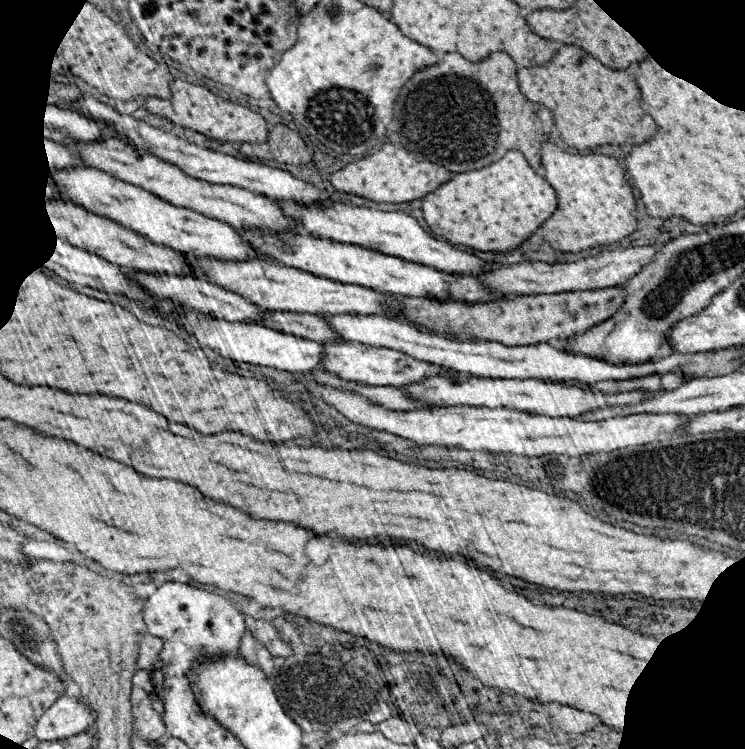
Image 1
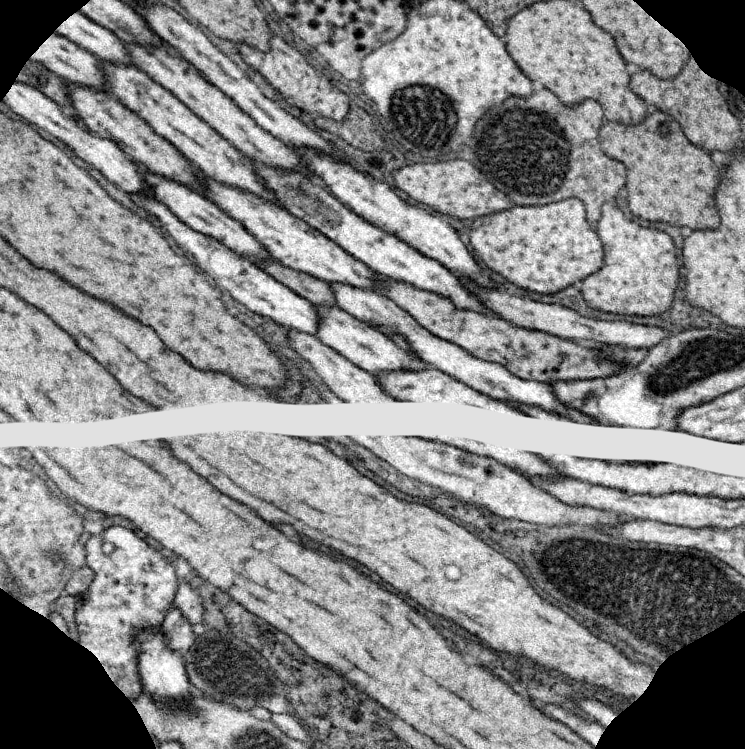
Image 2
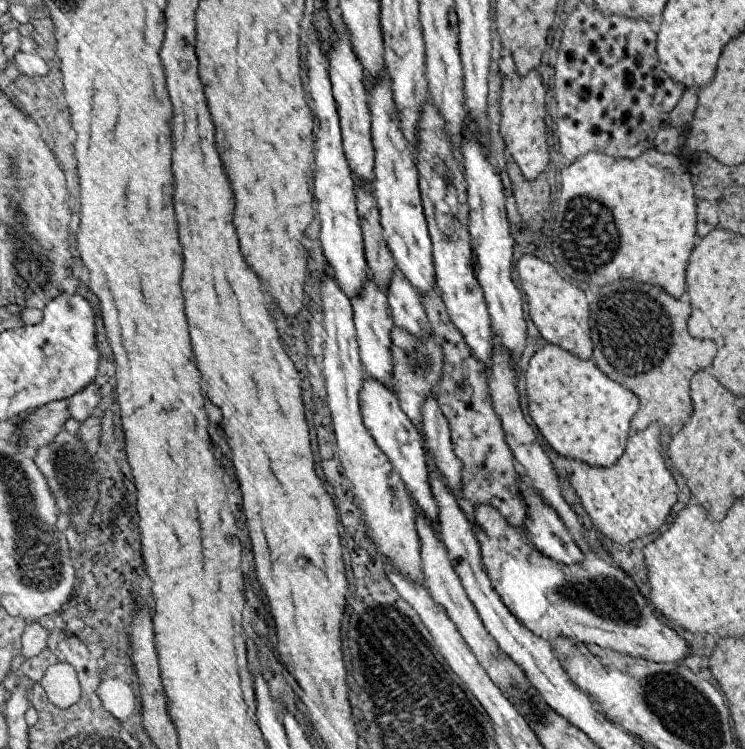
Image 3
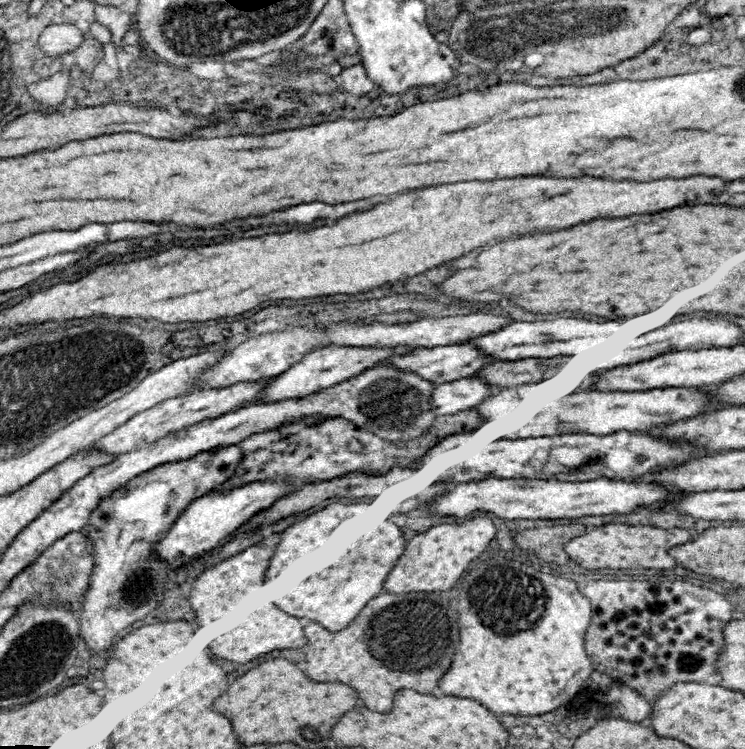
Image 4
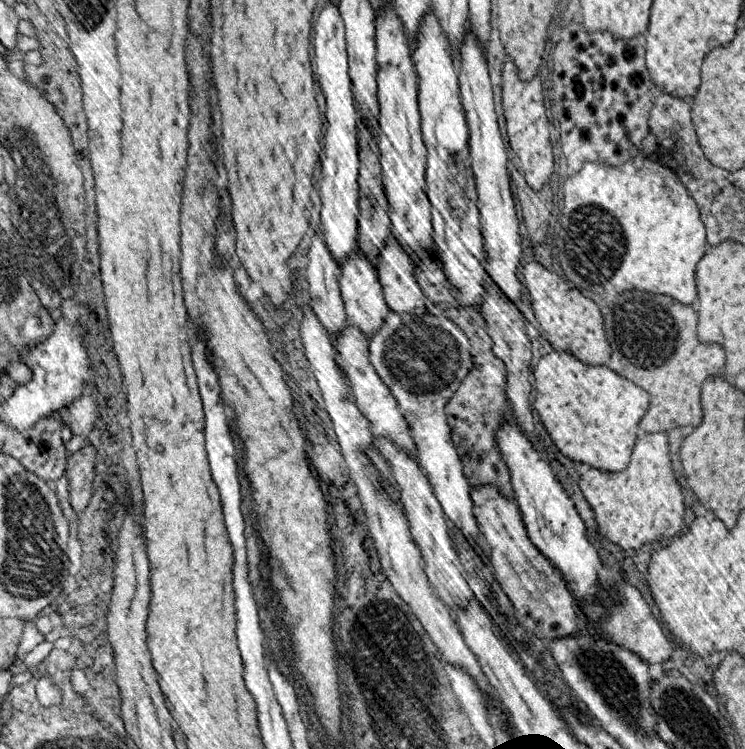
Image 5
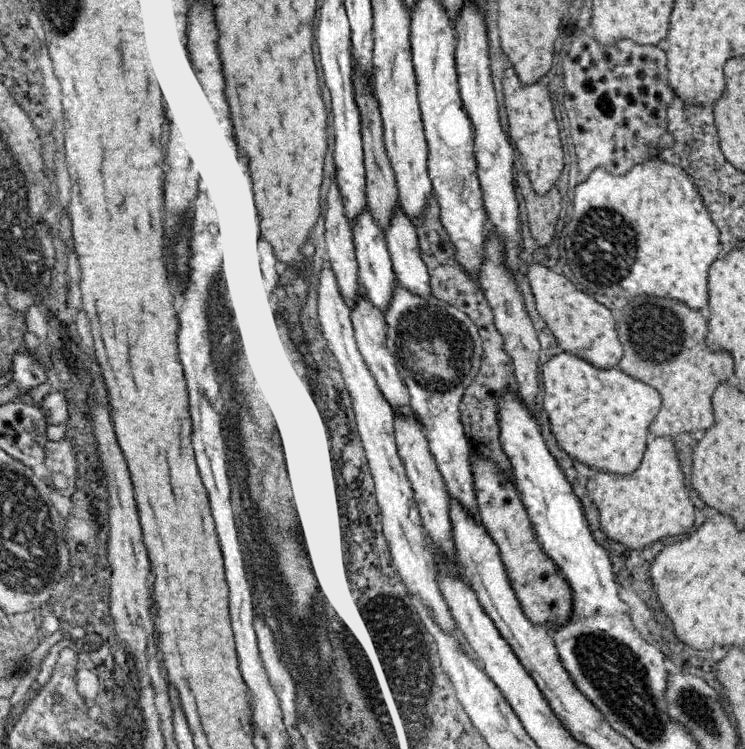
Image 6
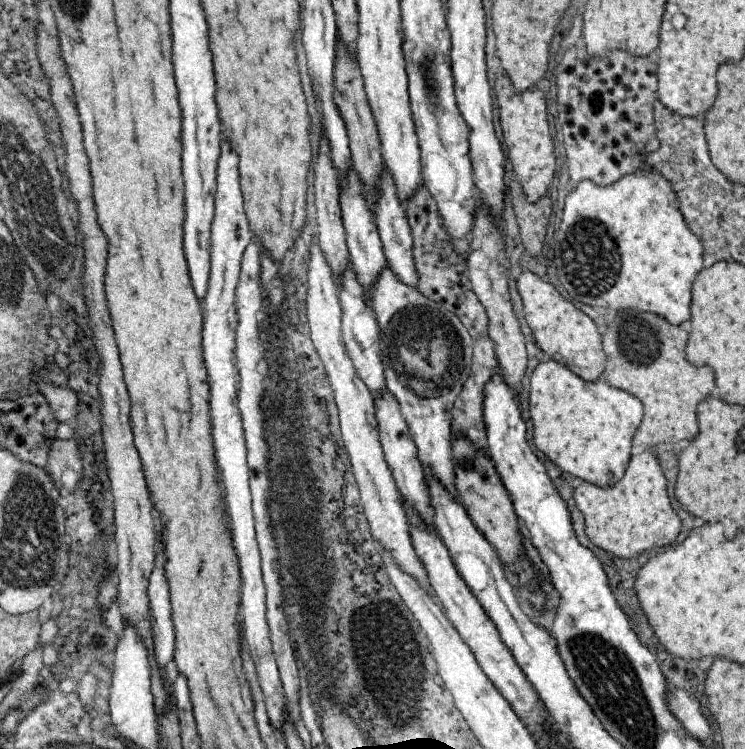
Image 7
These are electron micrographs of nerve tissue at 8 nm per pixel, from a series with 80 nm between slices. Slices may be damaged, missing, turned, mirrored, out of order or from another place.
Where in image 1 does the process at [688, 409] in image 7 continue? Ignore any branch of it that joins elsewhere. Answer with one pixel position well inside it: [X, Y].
[461, 116]

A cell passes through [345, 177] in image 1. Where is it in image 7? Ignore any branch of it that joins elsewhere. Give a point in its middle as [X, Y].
[568, 337]

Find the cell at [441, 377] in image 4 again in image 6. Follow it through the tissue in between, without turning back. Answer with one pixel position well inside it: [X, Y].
[376, 274]

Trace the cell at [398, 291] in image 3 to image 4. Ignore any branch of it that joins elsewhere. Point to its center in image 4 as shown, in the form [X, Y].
[464, 394]

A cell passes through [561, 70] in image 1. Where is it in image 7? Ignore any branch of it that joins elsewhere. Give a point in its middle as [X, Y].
[717, 481]

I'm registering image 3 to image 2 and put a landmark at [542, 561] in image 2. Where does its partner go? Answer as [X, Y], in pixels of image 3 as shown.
[373, 616]

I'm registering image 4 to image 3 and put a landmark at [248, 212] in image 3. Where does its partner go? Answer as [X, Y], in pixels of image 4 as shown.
[538, 250]

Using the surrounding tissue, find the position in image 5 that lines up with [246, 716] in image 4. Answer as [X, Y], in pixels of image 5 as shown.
[738, 484]

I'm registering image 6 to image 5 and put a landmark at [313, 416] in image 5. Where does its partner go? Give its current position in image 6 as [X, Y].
[336, 409]

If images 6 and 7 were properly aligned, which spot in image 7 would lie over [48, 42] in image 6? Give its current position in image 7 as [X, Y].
[58, 38]

